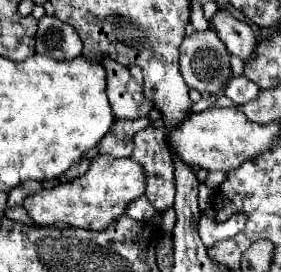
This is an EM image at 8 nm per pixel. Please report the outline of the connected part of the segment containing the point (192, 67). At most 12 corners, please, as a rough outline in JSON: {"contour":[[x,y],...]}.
{"contour":[[210,27],[180,45],[188,87],[224,91],[230,53]]}

